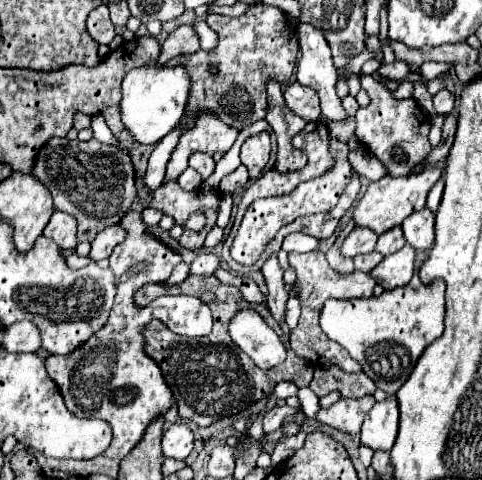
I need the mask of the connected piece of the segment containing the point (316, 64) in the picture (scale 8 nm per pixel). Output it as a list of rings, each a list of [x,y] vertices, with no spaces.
[[[300,24],[296,28],[296,36],[298,36],[298,46],[300,46],[300,60],[298,60],[298,68],[296,68],[296,78],[300,84],[310,86],[316,90],[316,94],[320,96],[320,106],[322,106],[322,114],[332,122],[332,120],[344,120],[348,114],[344,112],[340,98],[336,96],[336,82],[338,82],[338,70],[332,64],[332,54],[328,48],[328,42],[324,40],[324,34],[318,28],[312,28],[312,24]]]

